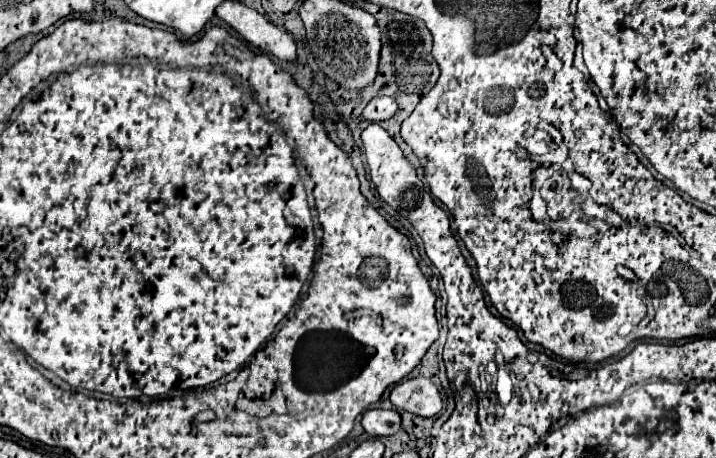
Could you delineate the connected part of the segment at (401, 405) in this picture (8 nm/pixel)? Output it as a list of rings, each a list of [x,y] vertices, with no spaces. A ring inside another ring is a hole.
[[[406,377],[394,385],[390,401],[396,409],[410,411],[420,417],[434,417],[442,409],[438,387],[426,377]]]

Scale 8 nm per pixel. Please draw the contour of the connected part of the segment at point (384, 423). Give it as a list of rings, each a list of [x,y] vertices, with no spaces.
[[[368,409],[364,411],[362,427],[372,437],[392,435],[400,429],[400,413],[396,409]]]

